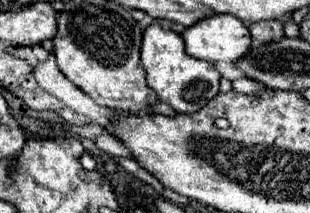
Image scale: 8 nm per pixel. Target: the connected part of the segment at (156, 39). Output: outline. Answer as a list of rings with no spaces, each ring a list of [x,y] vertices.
[[[158,22],[150,24],[142,40],[142,64],[146,68],[148,86],[162,102],[168,102],[178,112],[198,112],[204,108],[220,88],[220,72],[214,64],[196,60],[184,52],[184,40],[174,30],[164,30]]]

